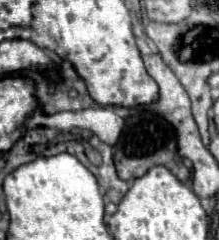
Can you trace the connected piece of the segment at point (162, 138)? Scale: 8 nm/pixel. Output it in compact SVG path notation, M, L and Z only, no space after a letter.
M145 109L133 111L127 117L123 133L121 133L121 139L117 141L117 145L113 149L113 161L115 161L117 175L123 181L137 179L137 177L145 175L153 165L167 167L183 183L189 181L189 169L183 163L181 155L177 155L177 139L175 139L173 127L169 127L169 123L165 123L165 119L153 115L151 111L145 111Z

